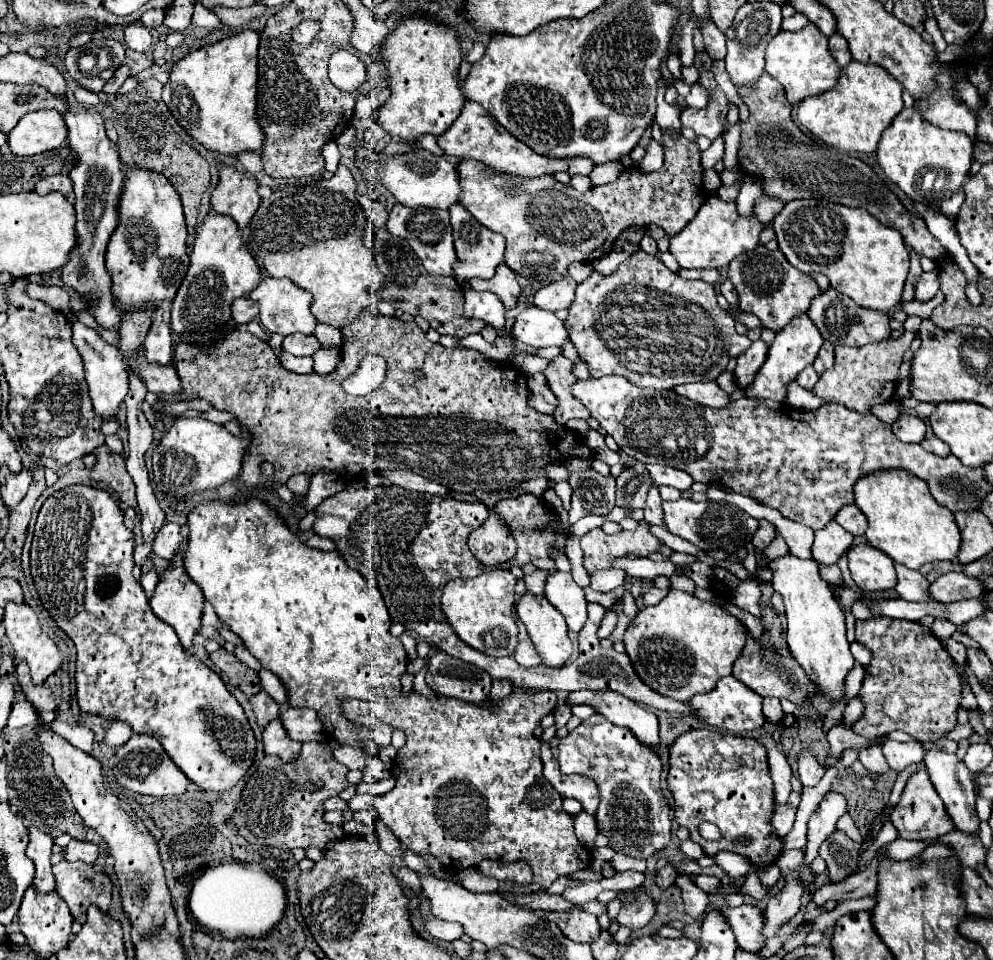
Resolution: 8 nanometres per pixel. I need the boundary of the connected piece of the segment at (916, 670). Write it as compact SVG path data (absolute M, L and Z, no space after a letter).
M876 617L868 621L856 621L856 639L872 651L872 663L866 667L866 677L860 689L860 697L866 703L866 711L852 727L858 735L866 739L886 737L888 733L900 729L912 735L916 741L936 741L946 731L956 727L962 685L956 671L956 661L950 657L946 647L934 633L918 621Z

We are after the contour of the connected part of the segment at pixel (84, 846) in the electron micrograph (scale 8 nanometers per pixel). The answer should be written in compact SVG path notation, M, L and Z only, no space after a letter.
M72 839L66 849L66 861L84 861L86 865L94 865L98 859L98 847L90 841Z

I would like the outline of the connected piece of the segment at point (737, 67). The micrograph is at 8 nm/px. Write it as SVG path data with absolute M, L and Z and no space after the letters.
M760 3L760 5L742 5L734 17L732 27L726 31L726 45L728 45L728 55L726 55L726 71L730 75L730 81L736 87L746 87L754 85L758 77L764 73L764 51L766 43L778 35L782 29L782 13L780 5L774 3Z

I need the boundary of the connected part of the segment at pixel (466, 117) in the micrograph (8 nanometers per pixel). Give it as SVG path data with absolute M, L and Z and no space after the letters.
M474 101L464 103L464 109L458 115L458 119L450 125L450 129L442 137L438 137L438 145L446 155L458 159L476 159L486 163L494 171L522 177L538 177L556 171L566 171L568 175L590 175L594 167L594 161L586 161L586 157L570 157L566 161L554 161L552 157L542 157L534 153L532 149L528 149L528 145L522 145L522 141L506 133L506 129L502 129L502 125L498 125L498 121L494 121L494 117L490 117L490 113L486 113L486 109L482 109L482 105Z

